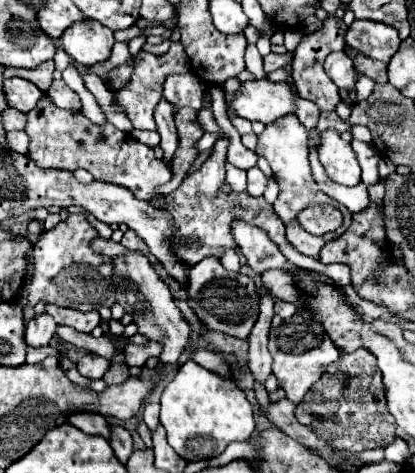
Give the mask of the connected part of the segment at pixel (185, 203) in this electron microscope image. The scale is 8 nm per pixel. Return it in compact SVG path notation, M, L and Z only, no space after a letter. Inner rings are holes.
M203 106L197 114L197 122L201 122L201 128L205 132L215 132L215 134L221 134L221 138L215 142L209 158L205 160L205 164L195 170L193 174L187 174L187 178L183 180L183 184L171 192L169 196L163 196L161 202L153 202L153 206L157 208L167 208L171 214L173 214L173 220L175 220L175 234L173 234L173 248L175 248L175 254L187 262L189 266L197 264L201 258L207 258L207 256L221 256L225 248L235 248L235 242L233 242L233 236L231 236L231 222L235 218L243 218L245 222L249 224L255 224L259 228L263 228L269 238L275 242L283 255L294 265L307 270L316 271L317 273L324 274L332 278L338 286L342 287L347 298L357 306L357 311L363 314L365 322L373 322L377 318L380 318L389 311L387 308L383 308L363 300L354 291L351 285L351 271L346 264L323 264L319 260L313 259L309 256L298 252L285 237L285 226L283 222L279 220L279 216L273 212L273 206L263 198L253 198L249 192L231 192L231 194L223 194L219 188L223 184L223 164L225 164L225 156L227 156L227 146L229 146L229 138L227 134L221 132L219 124L215 122L215 116L213 116L213 110L211 106Z

